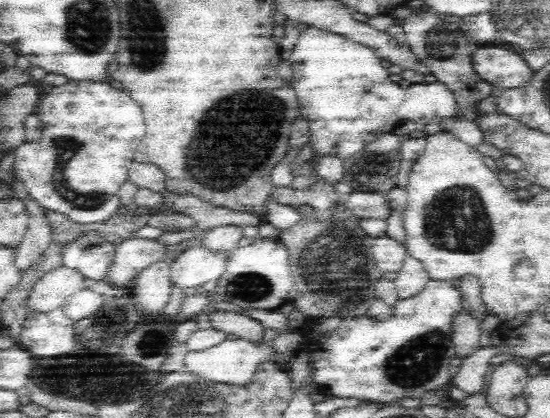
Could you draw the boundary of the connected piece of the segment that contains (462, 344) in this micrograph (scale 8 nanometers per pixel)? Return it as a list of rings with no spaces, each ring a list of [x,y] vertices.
[[[467,311],[459,312],[453,318],[452,341],[454,344],[455,357],[463,360],[466,356],[478,354],[481,346],[481,328],[479,322]]]

